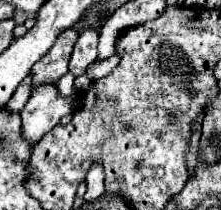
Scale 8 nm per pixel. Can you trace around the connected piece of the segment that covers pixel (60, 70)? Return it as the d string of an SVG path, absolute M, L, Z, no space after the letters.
M73 28L65 30L57 38L57 44L51 48L51 52L47 52L39 62L33 64L33 68L31 68L31 80L33 80L31 88L37 88L41 84L57 84L57 80L69 72L67 64L69 64L71 50L77 42L77 36L79 36L77 30L73 30Z

